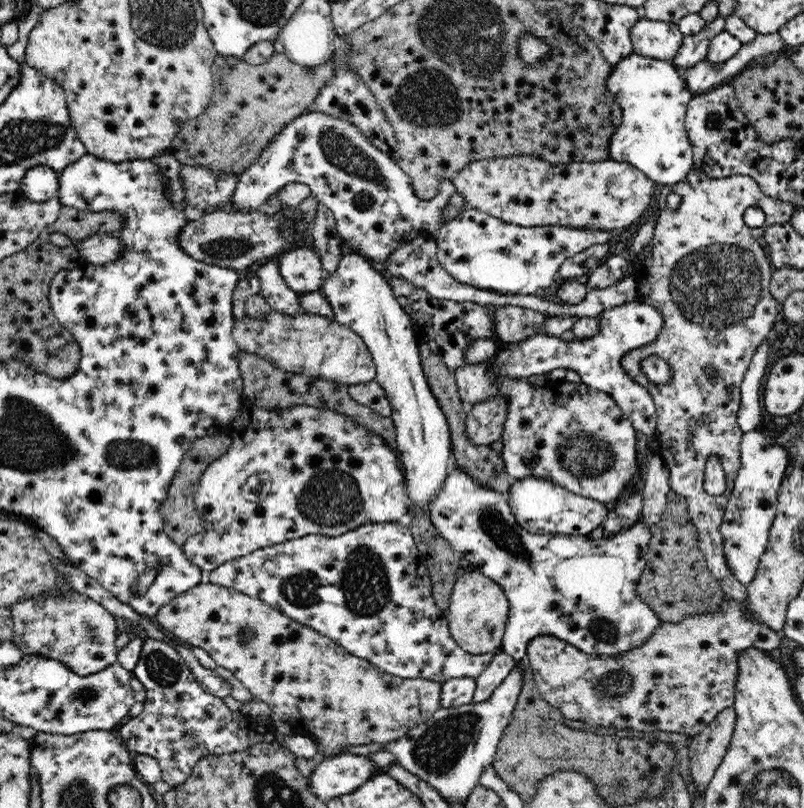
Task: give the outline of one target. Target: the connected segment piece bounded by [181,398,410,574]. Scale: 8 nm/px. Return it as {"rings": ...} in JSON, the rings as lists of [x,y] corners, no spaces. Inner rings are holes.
{"rings":[[[242,398],[240,414],[231,420],[225,427],[222,427],[221,434],[228,435],[232,439],[230,448],[222,455],[218,460],[211,462],[206,468],[206,471],[202,474],[198,489],[195,495],[195,508],[200,516],[206,523],[210,523],[210,526],[203,532],[190,536],[189,540],[184,542],[181,547],[183,549],[186,558],[194,565],[199,566],[201,570],[207,574],[212,572],[215,568],[218,568],[226,561],[237,559],[240,556],[246,556],[256,550],[270,547],[274,544],[282,544],[290,540],[302,538],[310,534],[323,536],[342,536],[346,532],[350,532],[353,528],[358,528],[366,523],[381,523],[405,520],[408,515],[408,503],[410,500],[405,494],[405,476],[403,472],[398,469],[398,460],[400,454],[396,455],[394,449],[384,443],[384,439],[374,434],[372,431],[354,423],[354,421],[342,413],[338,413],[332,409],[314,408],[308,405],[292,405],[283,409],[266,409],[260,406],[252,406],[247,398]],[[265,474],[264,478],[270,478],[270,490],[265,490],[264,486],[262,490],[258,492],[260,500],[256,502],[250,502],[246,496],[244,496],[244,486],[246,486],[247,478],[250,476],[260,476]]]}

